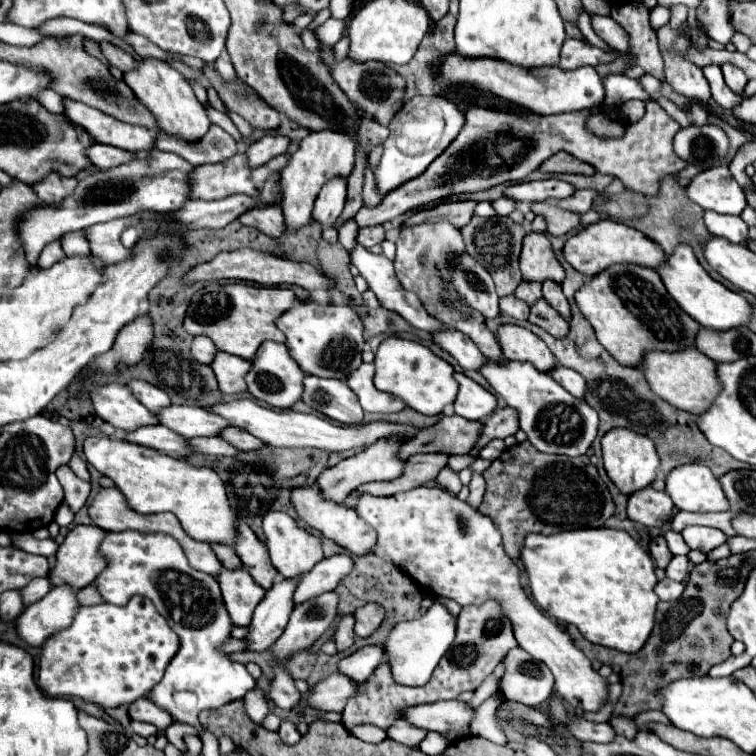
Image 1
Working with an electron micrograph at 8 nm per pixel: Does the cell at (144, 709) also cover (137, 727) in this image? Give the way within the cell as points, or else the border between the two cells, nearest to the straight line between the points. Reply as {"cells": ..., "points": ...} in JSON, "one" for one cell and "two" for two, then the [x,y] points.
{"cells":"two","points":[[132,721],[151,723],[152,725],[155,725],[159,730]]}

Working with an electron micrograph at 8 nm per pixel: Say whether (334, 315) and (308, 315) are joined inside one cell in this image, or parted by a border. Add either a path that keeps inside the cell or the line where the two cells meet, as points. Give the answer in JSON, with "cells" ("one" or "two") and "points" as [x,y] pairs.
{"cells":"one","points":[[320,322]]}

